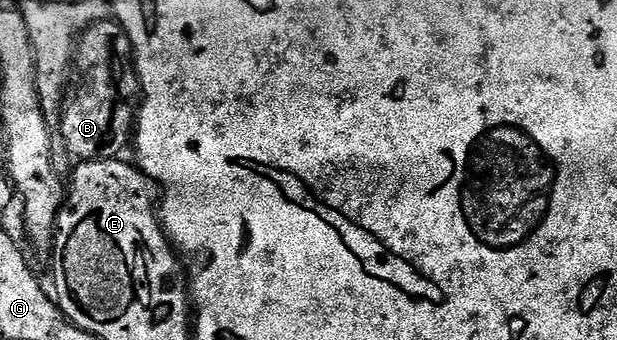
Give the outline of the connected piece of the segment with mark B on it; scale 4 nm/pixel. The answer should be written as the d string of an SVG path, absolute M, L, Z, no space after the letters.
M118 23L93 24L77 42L77 72L83 75L83 85L75 92L75 97L66 101L57 125L57 132L63 135L63 144L76 161L85 160L113 160L128 151L133 140L133 133L137 127L137 109L141 99L139 91L139 75L135 73L135 62L129 38L123 33Z

